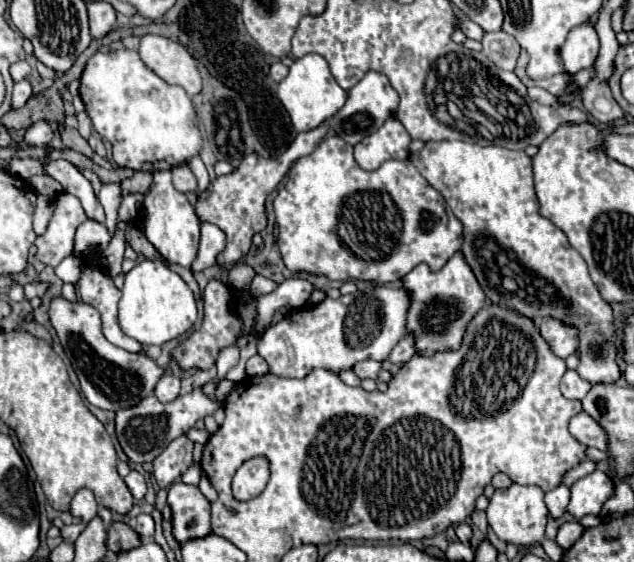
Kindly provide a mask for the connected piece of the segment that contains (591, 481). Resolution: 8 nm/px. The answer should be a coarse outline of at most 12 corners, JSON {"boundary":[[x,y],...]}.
{"boundary":[[593,471],[571,485],[567,513],[601,515],[613,481]]}

